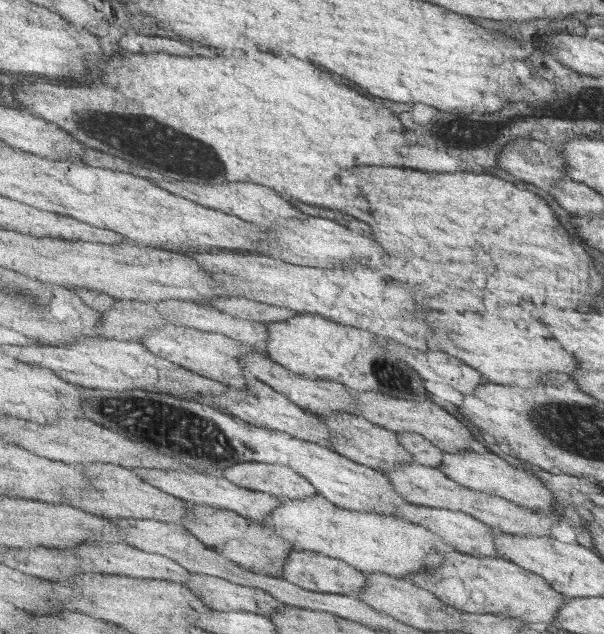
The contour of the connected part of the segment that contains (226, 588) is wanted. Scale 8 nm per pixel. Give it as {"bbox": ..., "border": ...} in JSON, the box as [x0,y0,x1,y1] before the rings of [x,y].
{"bbox":[184,572,286,617],"border":[[[194,572],[193,577],[184,585],[195,591],[216,611],[243,609],[268,617],[286,606],[263,589],[232,584],[227,579],[214,575]]]}

